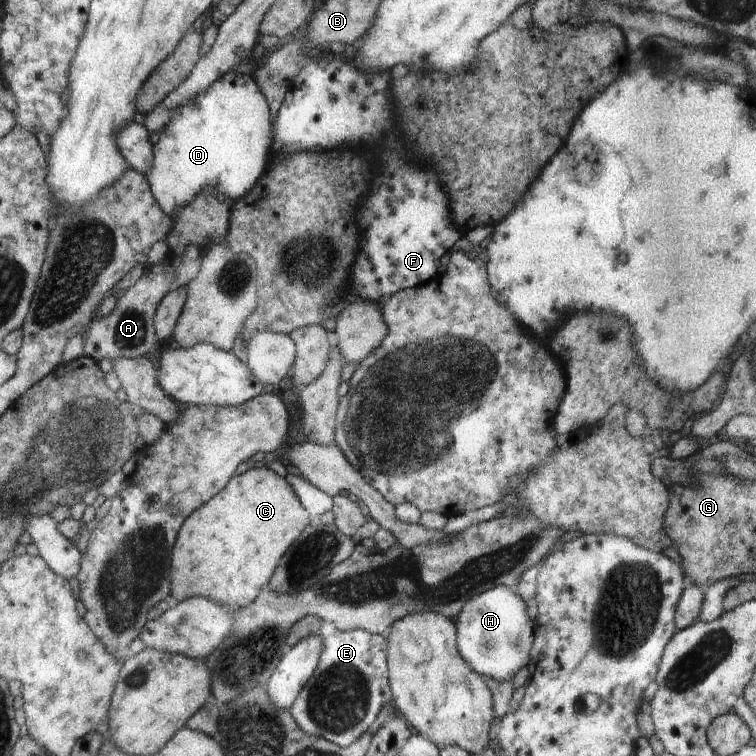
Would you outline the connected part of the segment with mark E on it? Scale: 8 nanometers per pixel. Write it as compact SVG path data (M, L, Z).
M361 629L352 631L337 631L334 635L324 638L322 655L314 674L296 698L289 709L300 729L308 735L324 738L331 744L341 748L348 747L370 728L381 708L390 702L388 688L387 648L390 646L386 637L366 633Z

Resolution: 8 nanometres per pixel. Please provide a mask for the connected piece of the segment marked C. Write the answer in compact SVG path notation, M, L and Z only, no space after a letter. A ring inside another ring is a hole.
M266 467L244 468L237 476L232 476L227 486L220 496L214 496L208 504L192 512L180 528L175 540L176 556L172 556L171 561L171 596L178 603L196 596L236 609L246 607L260 596L260 588L274 573L282 554L306 529L309 513L300 506L292 486L272 470L266 470Z

